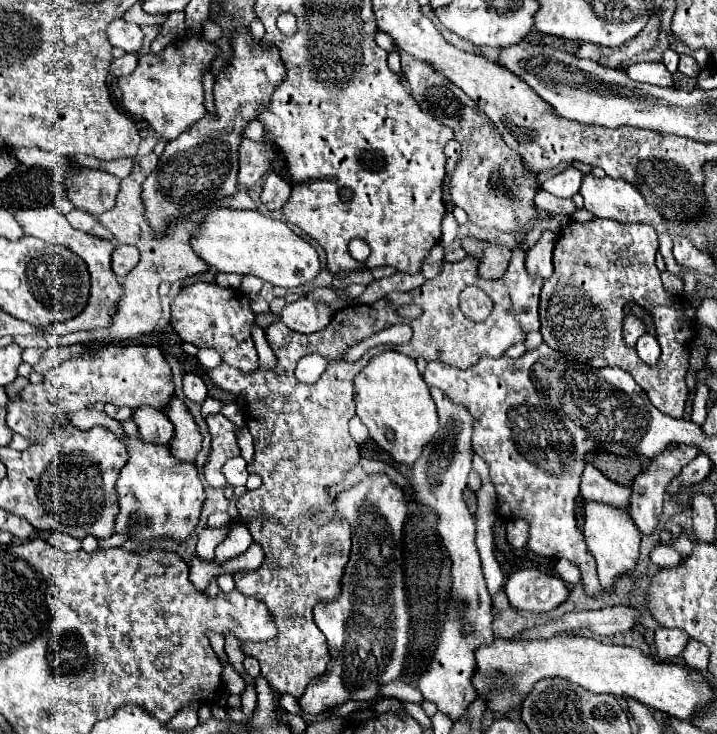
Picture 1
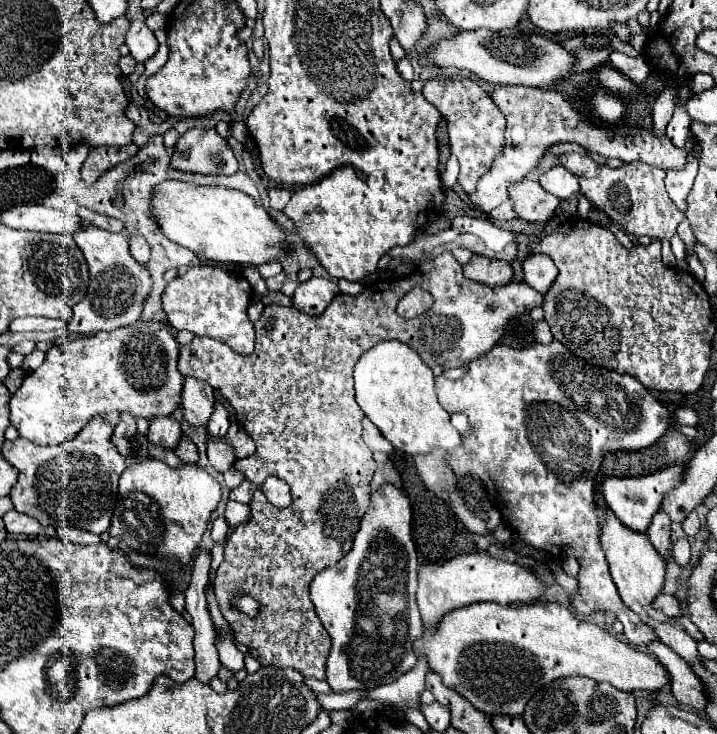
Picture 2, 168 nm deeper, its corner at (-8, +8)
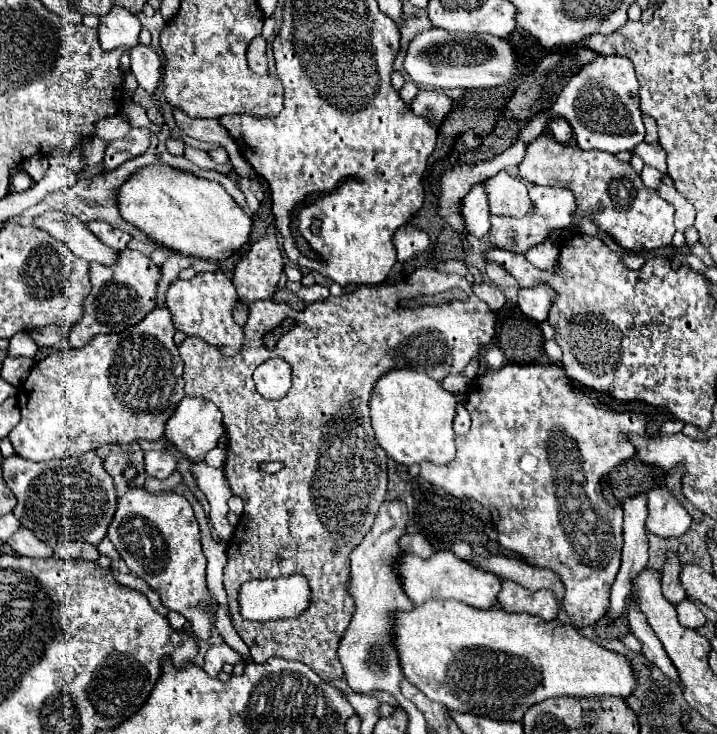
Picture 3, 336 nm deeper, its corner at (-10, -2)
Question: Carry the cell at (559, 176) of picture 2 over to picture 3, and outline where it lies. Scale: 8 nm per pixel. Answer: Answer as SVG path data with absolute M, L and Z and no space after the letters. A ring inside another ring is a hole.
M530 186L528 196L534 204L534 208L528 212L526 218L508 218L508 216L492 216L490 218L490 232L488 240L492 246L510 250L516 254L526 254L530 248L542 244L552 230L570 228L572 226L572 208L574 208L574 196L568 192L568 188L562 186Z

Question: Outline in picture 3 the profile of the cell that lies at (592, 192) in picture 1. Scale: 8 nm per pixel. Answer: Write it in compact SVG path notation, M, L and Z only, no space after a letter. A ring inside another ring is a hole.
M548 130L526 146L526 156L518 164L518 176L538 186L566 186L572 190L576 196L574 224L578 226L580 218L588 218L626 250L642 252L670 246L676 232L672 204L660 200L652 188L644 186L630 162L622 162L608 152L586 152L576 142L558 144Z

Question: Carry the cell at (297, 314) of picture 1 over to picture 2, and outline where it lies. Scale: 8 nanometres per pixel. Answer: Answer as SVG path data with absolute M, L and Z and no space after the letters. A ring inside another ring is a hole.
M310 278L308 282L300 284L292 296L294 308L304 312L306 316L320 316L328 308L328 304L338 296L340 288L336 282L328 278Z

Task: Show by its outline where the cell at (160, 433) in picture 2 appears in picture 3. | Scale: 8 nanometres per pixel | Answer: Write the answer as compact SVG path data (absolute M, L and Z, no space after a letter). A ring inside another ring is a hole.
M170 450L148 452L148 454L144 454L144 470L148 476L164 480L176 470L176 458Z

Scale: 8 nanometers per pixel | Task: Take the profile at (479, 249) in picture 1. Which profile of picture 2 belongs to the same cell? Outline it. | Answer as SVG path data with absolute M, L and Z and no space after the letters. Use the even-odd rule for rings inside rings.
M474 254L468 262L468 278L488 286L508 284L512 280L512 274L512 264L506 260L490 260L486 256Z

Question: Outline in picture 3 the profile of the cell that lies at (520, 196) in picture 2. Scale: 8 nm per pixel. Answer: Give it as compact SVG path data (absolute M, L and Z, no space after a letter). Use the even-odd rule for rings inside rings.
M500 170L496 176L484 180L484 188L488 194L490 214L524 216L524 212L528 212L528 208L532 208L532 202L528 200L526 184L510 174L506 174L506 170Z

